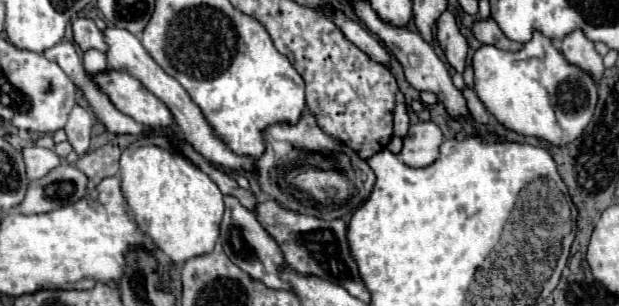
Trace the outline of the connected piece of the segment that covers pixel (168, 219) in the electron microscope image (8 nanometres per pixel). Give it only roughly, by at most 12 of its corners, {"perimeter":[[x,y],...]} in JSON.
{"perimeter":[[166,137],[124,149],[128,211],[182,263],[214,249],[224,195]]}

